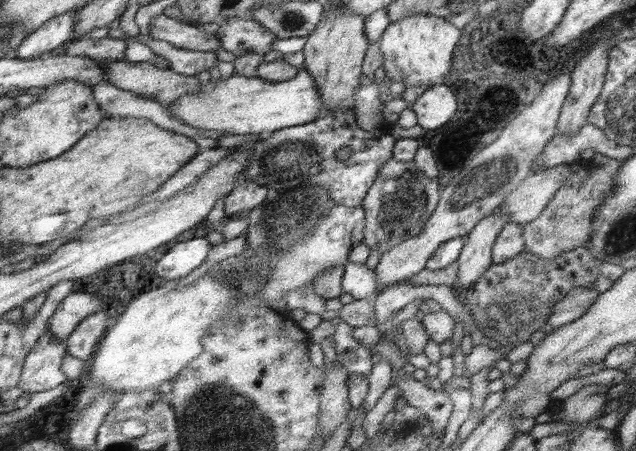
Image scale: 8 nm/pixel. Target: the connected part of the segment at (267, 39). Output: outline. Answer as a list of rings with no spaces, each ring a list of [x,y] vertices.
[[[246,17],[227,20],[226,24],[221,24],[216,30],[215,35],[221,41],[221,47],[232,52],[236,57],[245,56],[245,54],[263,54],[271,51],[273,40],[277,35],[265,29],[255,19]]]

